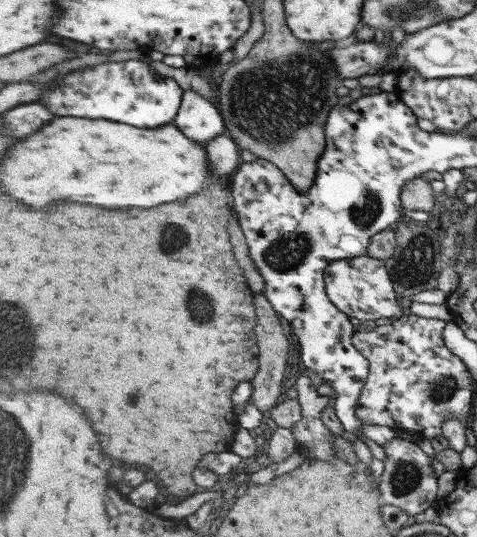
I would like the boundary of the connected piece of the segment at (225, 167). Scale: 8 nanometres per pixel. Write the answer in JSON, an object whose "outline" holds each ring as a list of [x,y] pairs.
{"outline":[[[222,133],[207,145],[210,153],[210,167],[216,173],[217,181],[225,181],[225,176],[241,167],[242,147],[229,133]]]}

